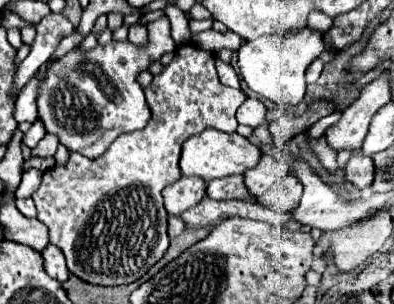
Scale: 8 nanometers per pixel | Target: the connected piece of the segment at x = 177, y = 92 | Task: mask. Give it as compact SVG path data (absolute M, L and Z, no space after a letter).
M184 44L176 50L174 60L152 78L150 86L144 90L148 106L152 110L152 120L146 128L118 136L104 156L90 160L78 152L70 152L70 160L62 168L52 168L44 172L42 184L32 194L36 204L36 218L48 226L50 244L58 246L66 258L72 276L94 286L122 286L132 284L144 276L168 250L168 214L162 202L162 190L176 182L182 174L178 168L182 144L206 128L216 128L220 132L236 132L236 110L246 100L246 94L238 88L228 88L220 84L214 54L196 48L194 44Z

